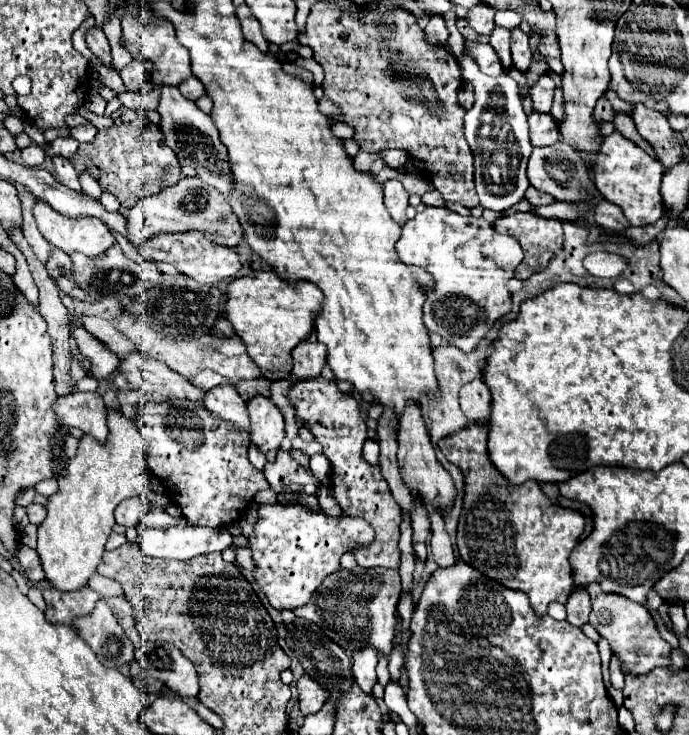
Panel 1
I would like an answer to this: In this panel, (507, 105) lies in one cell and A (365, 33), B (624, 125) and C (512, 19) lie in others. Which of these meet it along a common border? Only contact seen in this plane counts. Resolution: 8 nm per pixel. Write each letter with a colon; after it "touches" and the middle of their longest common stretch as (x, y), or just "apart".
A: touches (473, 158)
B: apart
C: apart

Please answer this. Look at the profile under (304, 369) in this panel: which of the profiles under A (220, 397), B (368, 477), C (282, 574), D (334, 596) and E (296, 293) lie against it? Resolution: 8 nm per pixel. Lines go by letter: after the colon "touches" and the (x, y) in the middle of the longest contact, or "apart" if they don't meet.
A: apart
B: touches (308, 379)
C: apart
D: apart
E: touches (292, 356)

